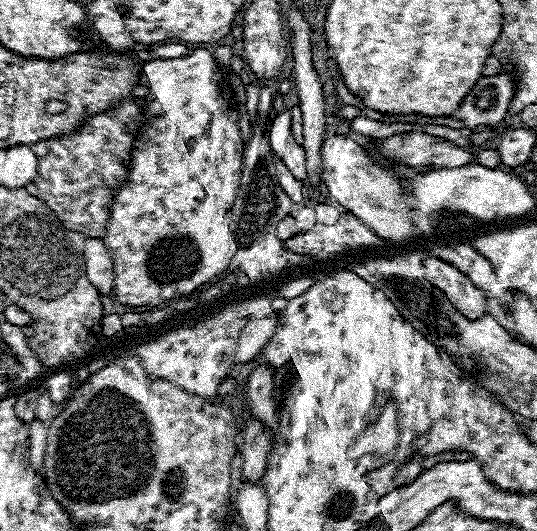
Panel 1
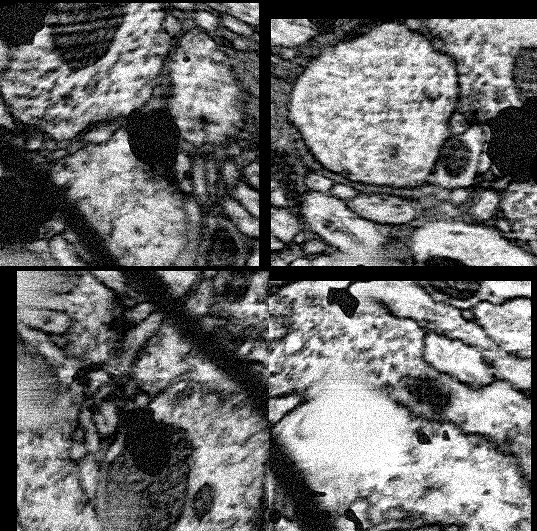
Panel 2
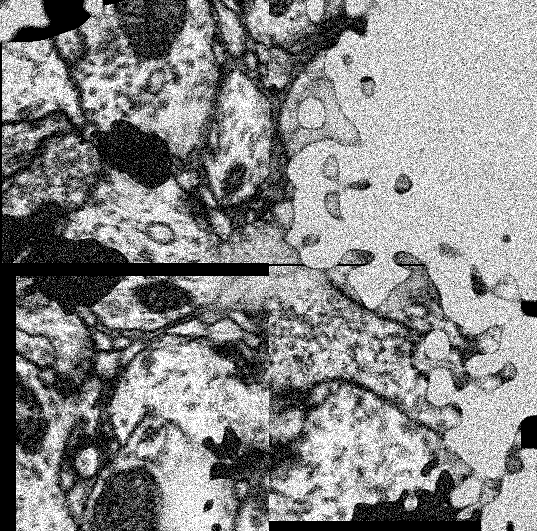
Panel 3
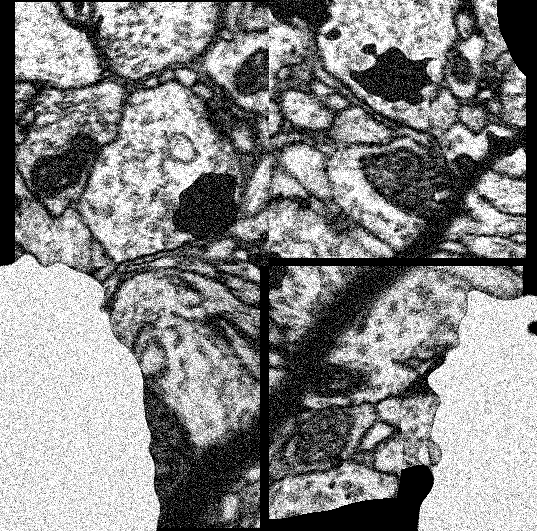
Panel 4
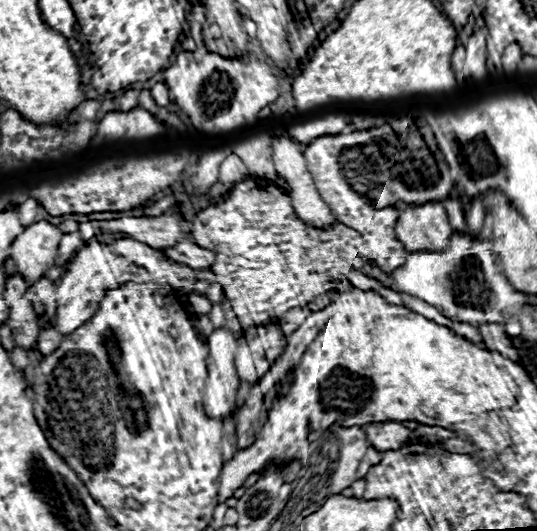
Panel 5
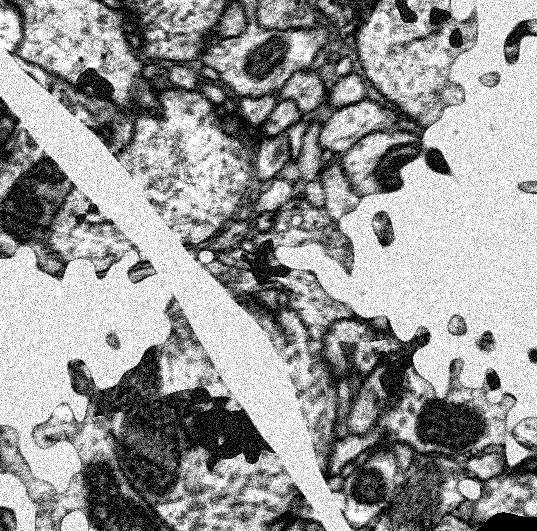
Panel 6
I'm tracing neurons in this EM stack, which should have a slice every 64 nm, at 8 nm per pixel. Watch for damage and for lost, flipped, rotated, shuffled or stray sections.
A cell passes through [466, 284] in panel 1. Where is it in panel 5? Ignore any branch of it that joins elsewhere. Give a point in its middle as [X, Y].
[417, 230]

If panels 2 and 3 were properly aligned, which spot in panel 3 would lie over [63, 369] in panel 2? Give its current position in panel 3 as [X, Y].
[44, 405]

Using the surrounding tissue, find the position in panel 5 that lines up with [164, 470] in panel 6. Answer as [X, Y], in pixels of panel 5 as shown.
[99, 442]

